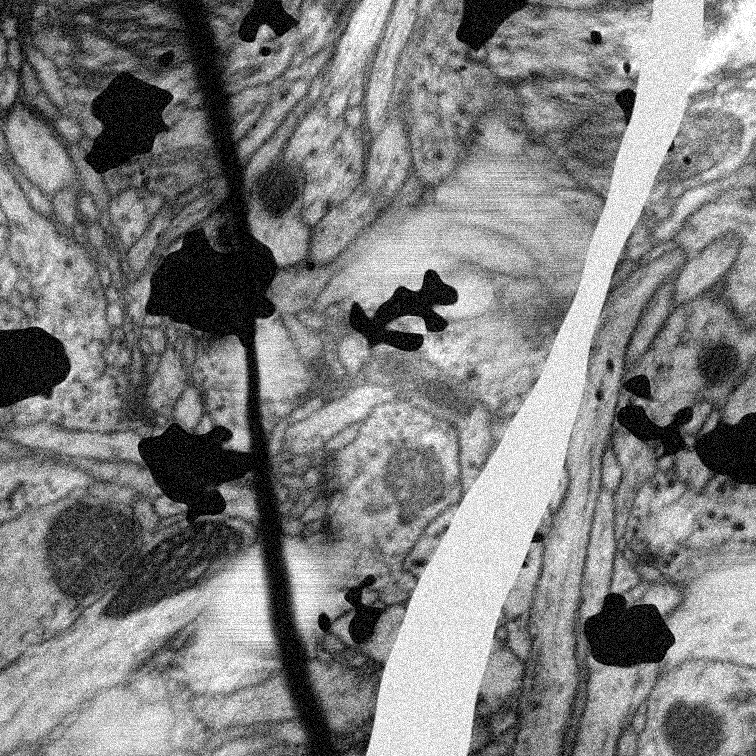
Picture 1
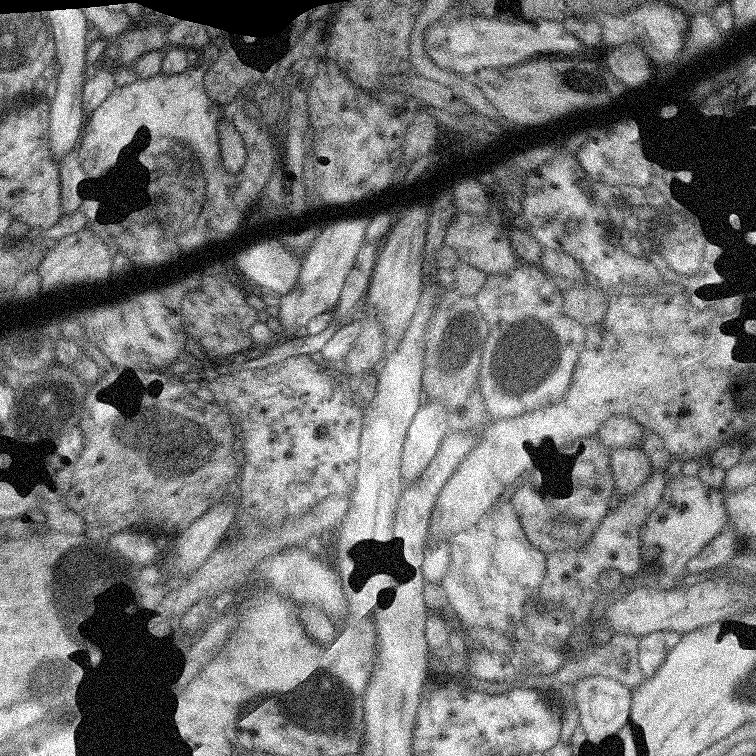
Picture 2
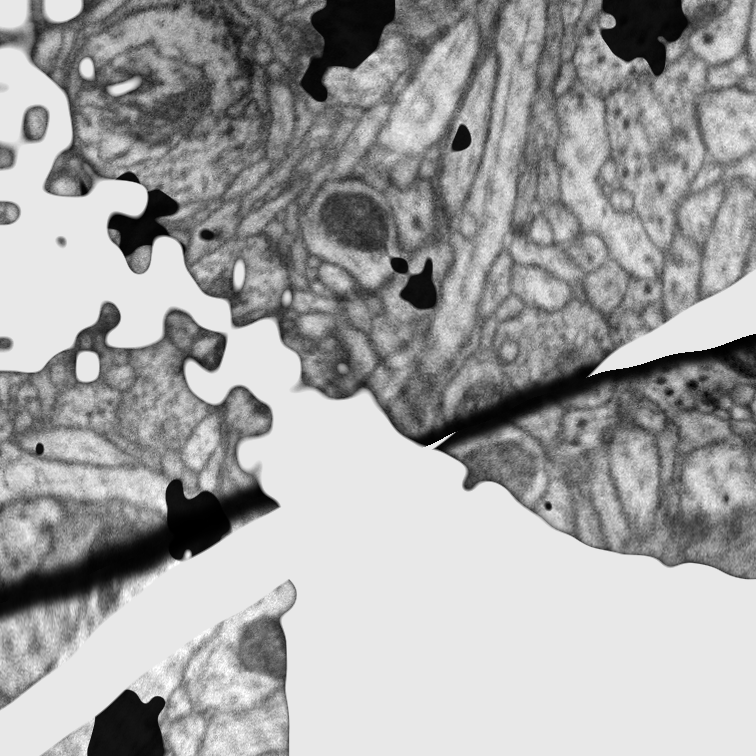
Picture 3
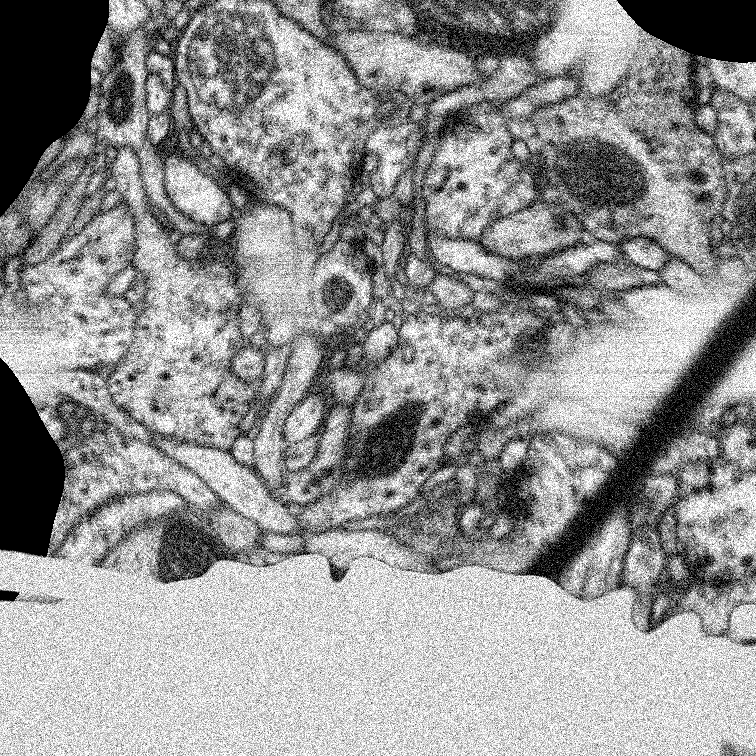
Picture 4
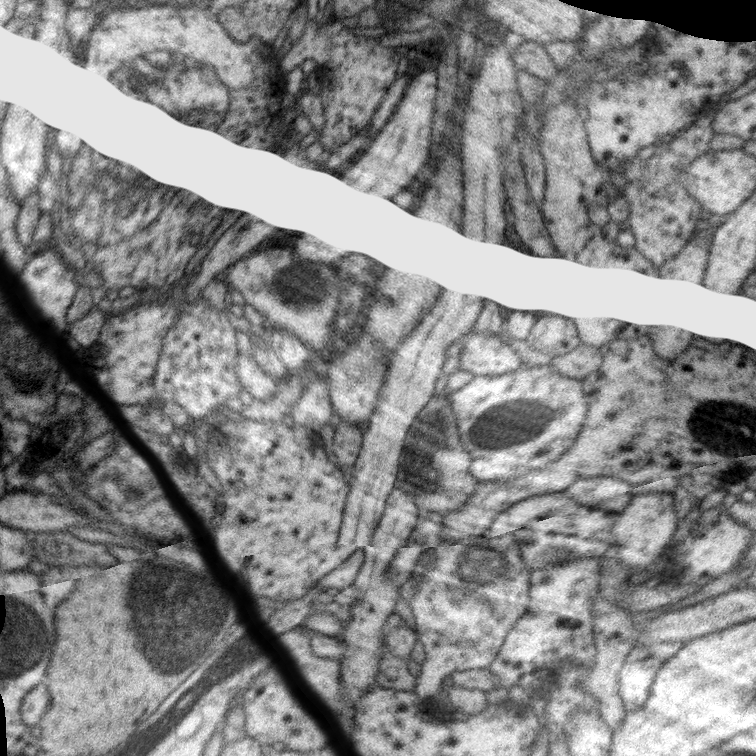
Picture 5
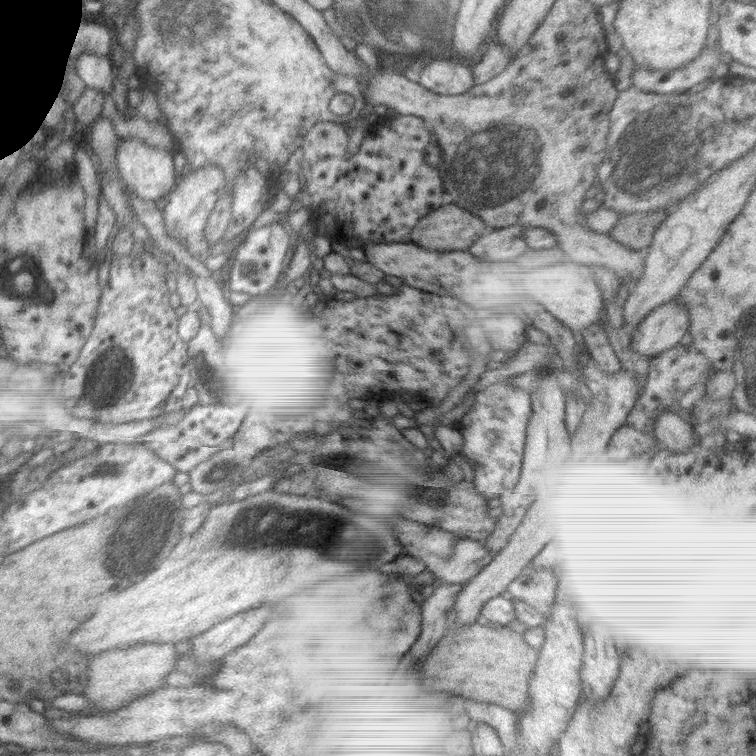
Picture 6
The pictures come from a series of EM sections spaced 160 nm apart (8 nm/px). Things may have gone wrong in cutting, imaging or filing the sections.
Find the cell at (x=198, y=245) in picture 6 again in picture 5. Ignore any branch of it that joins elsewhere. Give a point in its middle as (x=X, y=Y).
(x=121, y=359)

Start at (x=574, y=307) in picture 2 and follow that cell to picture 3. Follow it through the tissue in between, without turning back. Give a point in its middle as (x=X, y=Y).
(x=605, y=289)

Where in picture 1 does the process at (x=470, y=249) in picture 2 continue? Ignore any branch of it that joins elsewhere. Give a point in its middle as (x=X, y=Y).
(x=487, y=249)

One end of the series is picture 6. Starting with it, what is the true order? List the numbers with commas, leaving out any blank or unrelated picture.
6, 4, 1, 3, 5, 2

